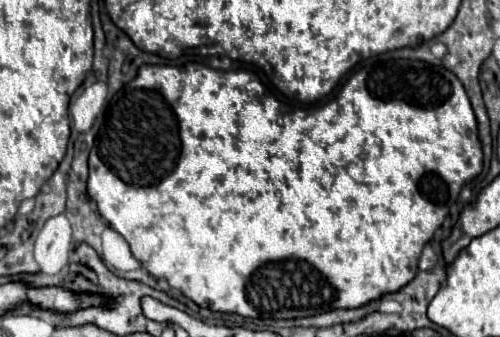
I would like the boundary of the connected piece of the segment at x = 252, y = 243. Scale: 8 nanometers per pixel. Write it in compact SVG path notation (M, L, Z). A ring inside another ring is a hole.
M372 58L372 60L364 60L362 64L364 66L358 68L346 80L346 84L340 88L340 92L330 102L326 102L322 106L310 106L310 108L290 108L290 106L278 102L270 92L266 92L266 88L262 86L262 82L254 74L244 72L244 70L220 72L220 70L208 68L204 64L186 64L184 68L176 68L176 66L142 66L138 70L136 78L130 80L122 90L118 90L110 100L104 124L98 130L96 144L94 144L94 148L90 152L90 160L88 160L88 164L90 164L88 194L96 202L98 212L102 214L102 218L116 232L120 232L126 238L126 242L130 244L132 254L140 260L140 264L154 278L168 280L168 284L172 288L178 288L184 296L194 300L198 306L210 308L214 312L218 312L218 310L220 312L234 312L234 314L240 314L240 316L246 316L246 318L300 318L300 316L314 316L314 314L320 314L320 312L328 312L328 310L334 310L334 308L358 308L358 306L368 304L370 300L380 298L382 294L396 292L396 290L400 290L402 286L406 286L414 278L414 272L418 270L418 256L420 256L424 244L432 238L434 230L444 222L444 218L448 214L448 206L452 204L452 200L458 198L464 182L472 180L482 170L482 146L480 146L480 140L478 140L476 116L474 116L474 110L470 106L470 100L468 100L462 84L460 84L460 80L450 70L438 66L438 72L436 72L436 66L420 62L420 60L380 60L380 58Z

